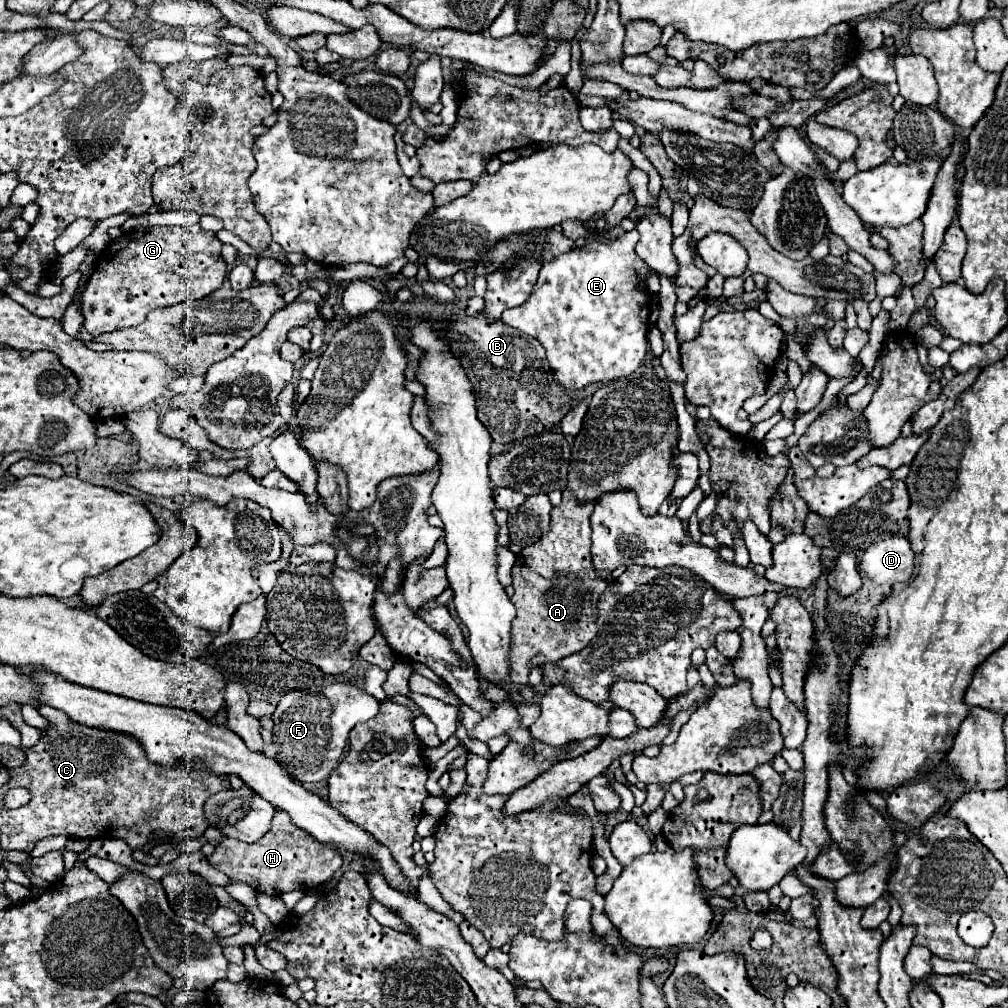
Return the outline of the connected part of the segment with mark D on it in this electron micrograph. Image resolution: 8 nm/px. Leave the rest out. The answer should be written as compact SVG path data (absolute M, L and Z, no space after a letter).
M896 534L870 544L862 556L860 570L880 586L908 582L914 572L914 552L910 542Z

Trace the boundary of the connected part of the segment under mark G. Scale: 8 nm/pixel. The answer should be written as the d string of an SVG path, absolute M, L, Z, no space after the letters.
M200 224L194 226L146 226L142 230L128 230L120 238L112 240L106 250L100 252L94 272L88 278L88 288L82 296L84 328L92 336L112 332L126 326L138 326L146 320L150 310L172 306L186 300L200 300L218 290L226 276L226 264L220 256L222 242L214 232L206 232Z

